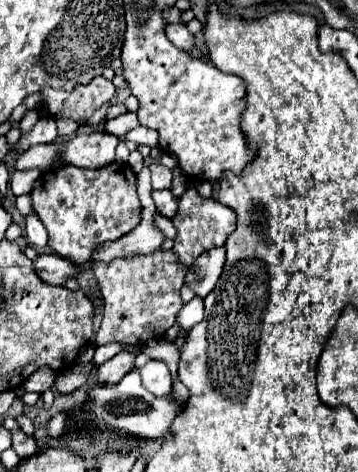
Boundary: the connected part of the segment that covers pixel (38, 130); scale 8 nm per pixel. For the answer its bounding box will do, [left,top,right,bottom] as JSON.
[16,117,57,152]

